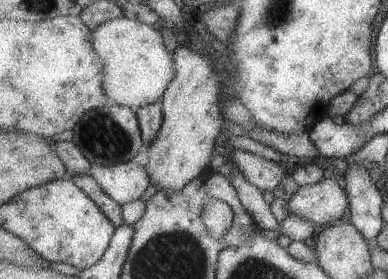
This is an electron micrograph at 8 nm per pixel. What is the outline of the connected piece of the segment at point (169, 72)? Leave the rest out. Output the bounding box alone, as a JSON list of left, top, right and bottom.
[92,17,178,111]

